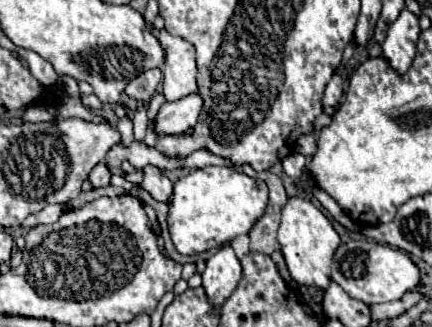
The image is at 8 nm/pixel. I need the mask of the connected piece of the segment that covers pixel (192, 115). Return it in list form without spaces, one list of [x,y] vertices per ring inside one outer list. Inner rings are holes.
[[[192,93],[190,97],[182,97],[172,103],[164,103],[154,119],[156,135],[158,137],[180,135],[190,131],[196,125],[200,107],[202,107],[202,97],[198,97],[198,93]]]

